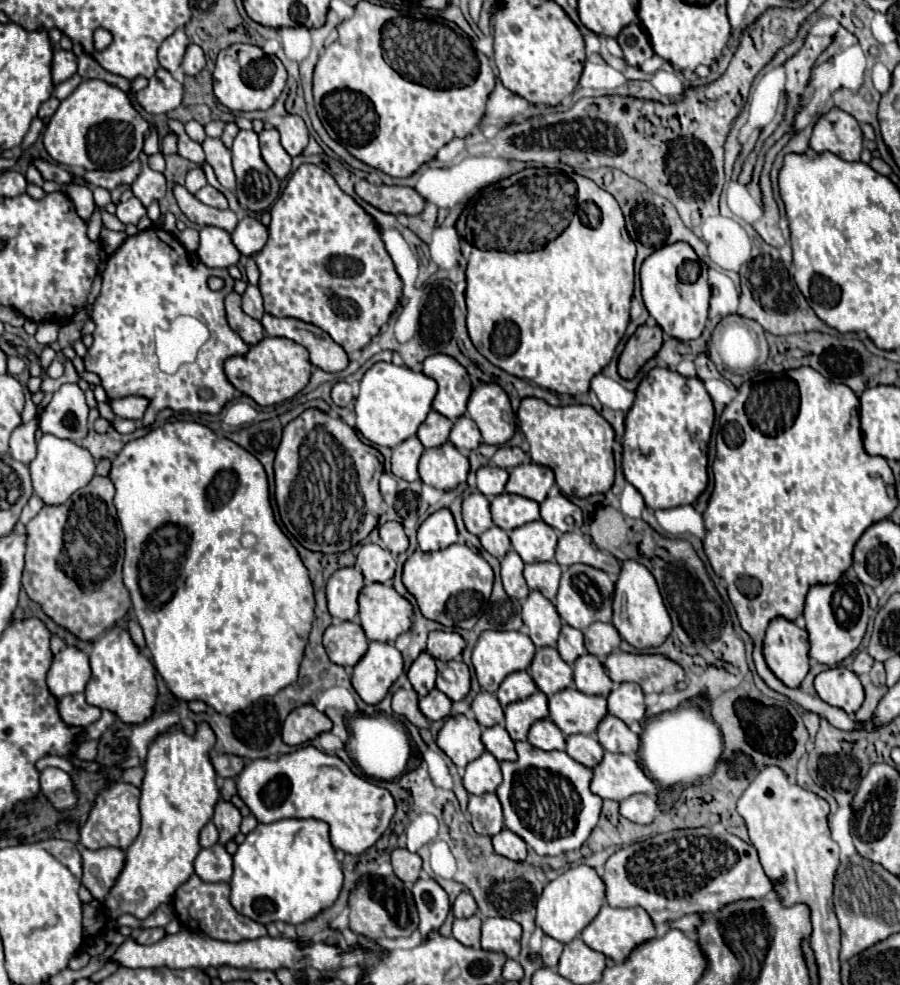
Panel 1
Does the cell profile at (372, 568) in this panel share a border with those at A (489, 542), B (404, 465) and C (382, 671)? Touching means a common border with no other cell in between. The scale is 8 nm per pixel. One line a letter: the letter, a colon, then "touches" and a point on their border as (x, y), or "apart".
A: apart
B: apart
C: apart

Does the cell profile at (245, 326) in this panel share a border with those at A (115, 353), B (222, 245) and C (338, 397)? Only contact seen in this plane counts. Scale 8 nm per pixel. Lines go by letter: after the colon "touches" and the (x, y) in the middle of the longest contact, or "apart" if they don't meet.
A: touches (229, 323)
B: apart
C: apart

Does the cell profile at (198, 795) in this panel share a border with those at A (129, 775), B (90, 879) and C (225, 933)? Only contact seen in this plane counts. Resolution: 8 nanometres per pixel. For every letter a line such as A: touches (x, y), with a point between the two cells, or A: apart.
A: touches (143, 776)
B: touches (117, 876)
C: touches (180, 886)

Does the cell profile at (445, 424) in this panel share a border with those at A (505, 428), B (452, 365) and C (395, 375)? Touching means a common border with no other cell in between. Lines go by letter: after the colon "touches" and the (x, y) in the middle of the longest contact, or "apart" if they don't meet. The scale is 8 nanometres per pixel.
A: apart
B: touches (442, 414)
C: touches (423, 421)

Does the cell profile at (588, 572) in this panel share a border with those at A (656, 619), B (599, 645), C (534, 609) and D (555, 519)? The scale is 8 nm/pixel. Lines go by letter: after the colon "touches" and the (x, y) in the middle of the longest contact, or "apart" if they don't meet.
A: touches (611, 599)
B: touches (596, 621)
C: touches (557, 611)
D: apart

